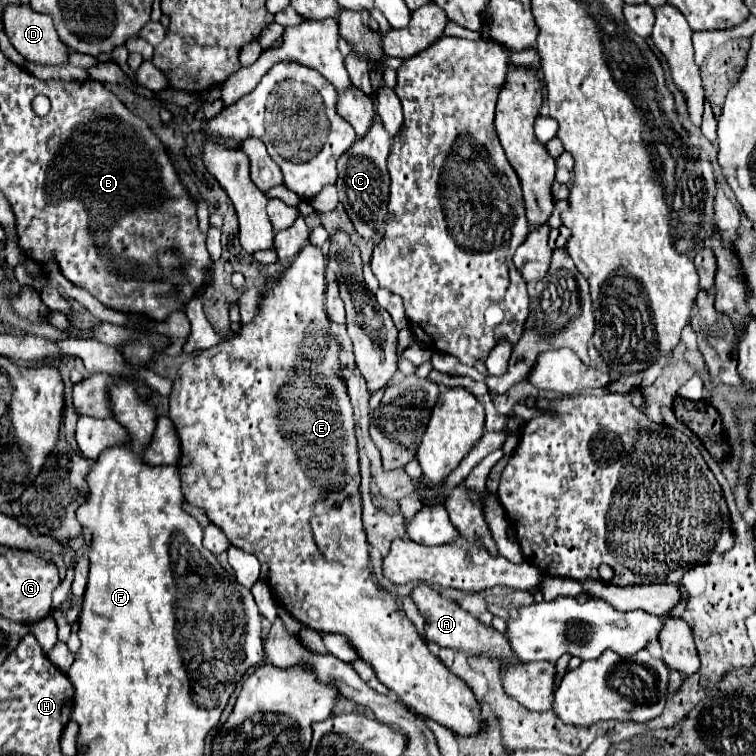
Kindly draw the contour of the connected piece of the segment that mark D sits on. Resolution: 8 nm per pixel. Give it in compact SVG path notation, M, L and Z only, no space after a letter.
M20 4L20 6L6 6L2 22L4 22L6 36L10 38L12 46L18 50L18 54L26 62L36 62L42 66L66 66L68 64L68 48L56 36L56 28L50 16L38 14L30 6Z

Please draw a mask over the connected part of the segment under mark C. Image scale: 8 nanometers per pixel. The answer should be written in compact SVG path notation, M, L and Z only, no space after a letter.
M374 122L370 132L352 144L348 152L344 152L338 160L338 196L340 204L344 206L348 218L352 220L356 232L364 240L372 240L378 232L382 232L384 224L388 224L388 192L390 192L390 178L386 170L386 160L390 156L392 138L386 134L380 122Z

